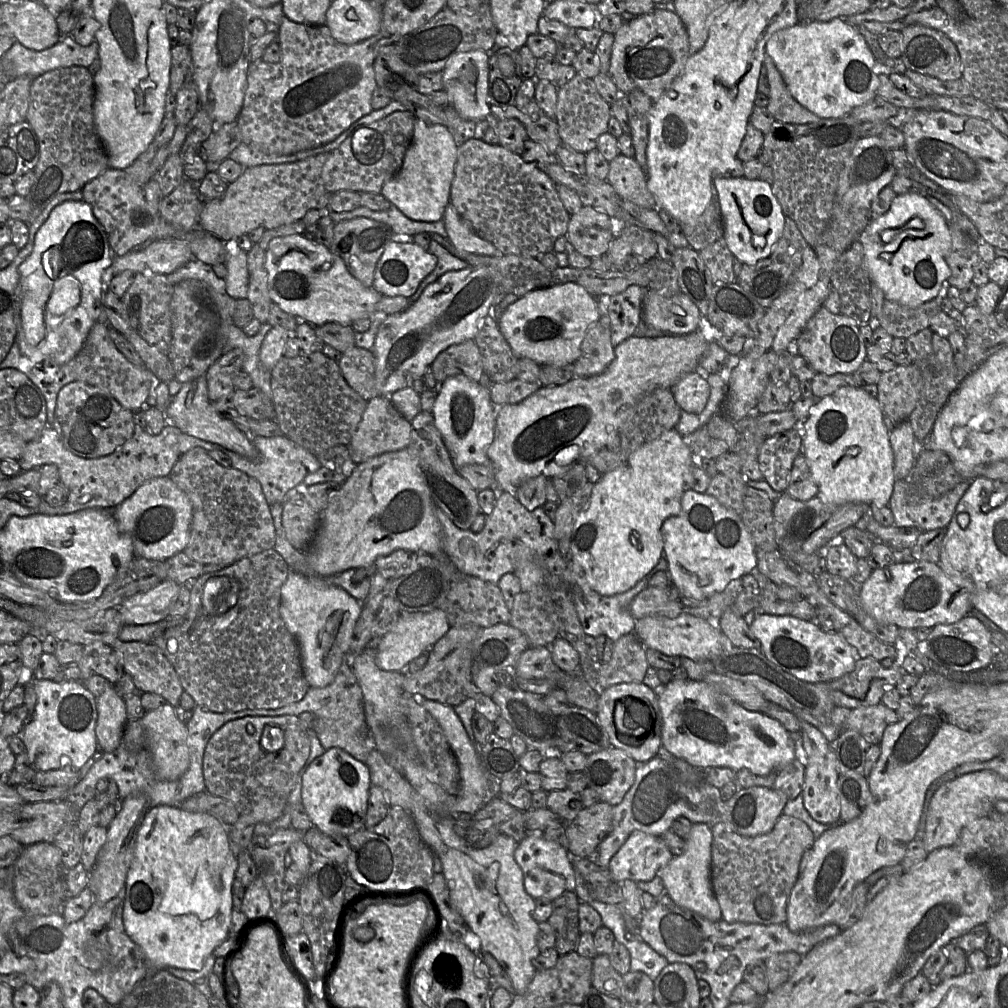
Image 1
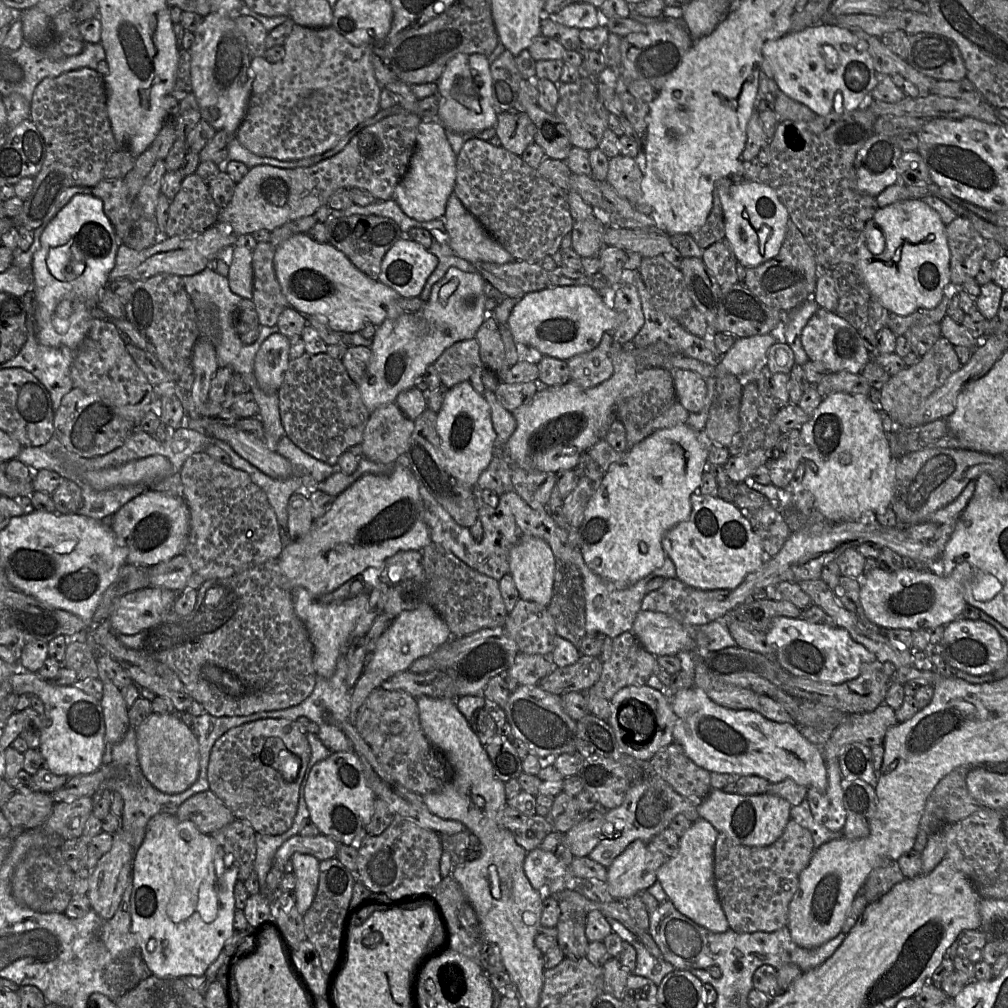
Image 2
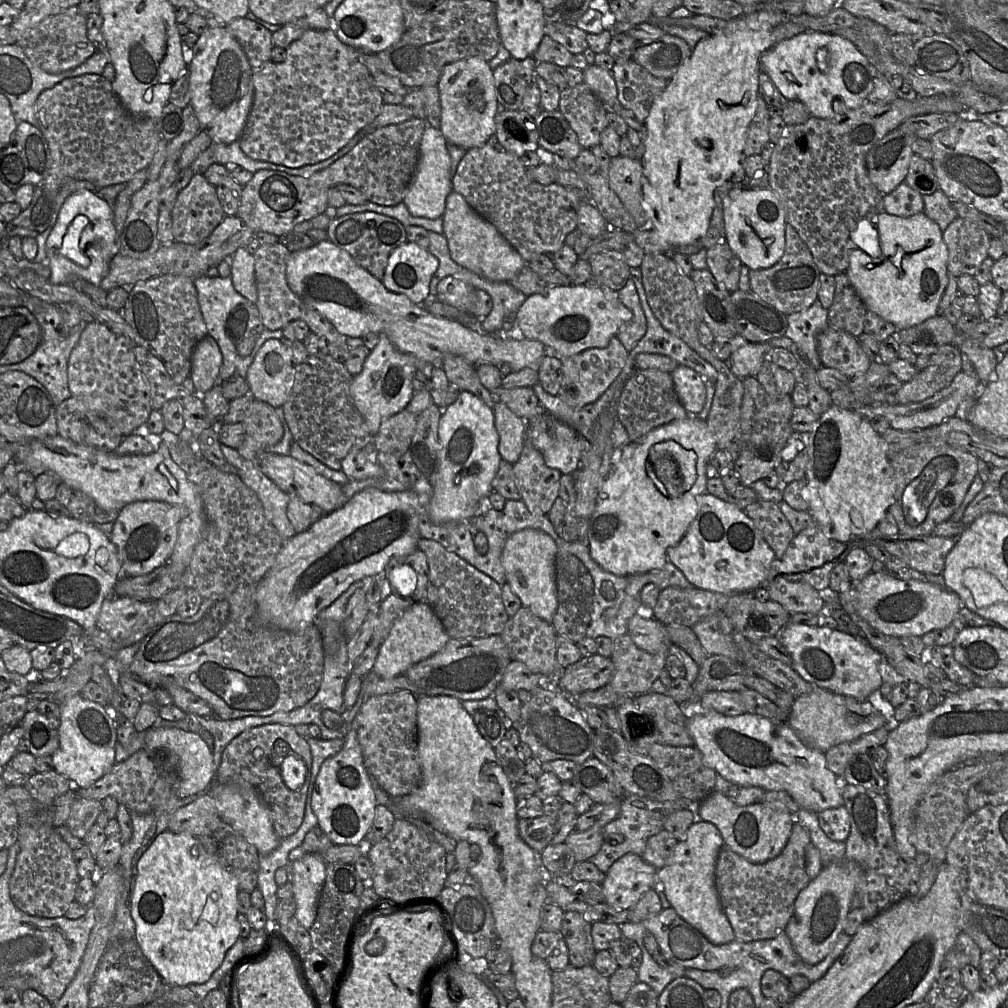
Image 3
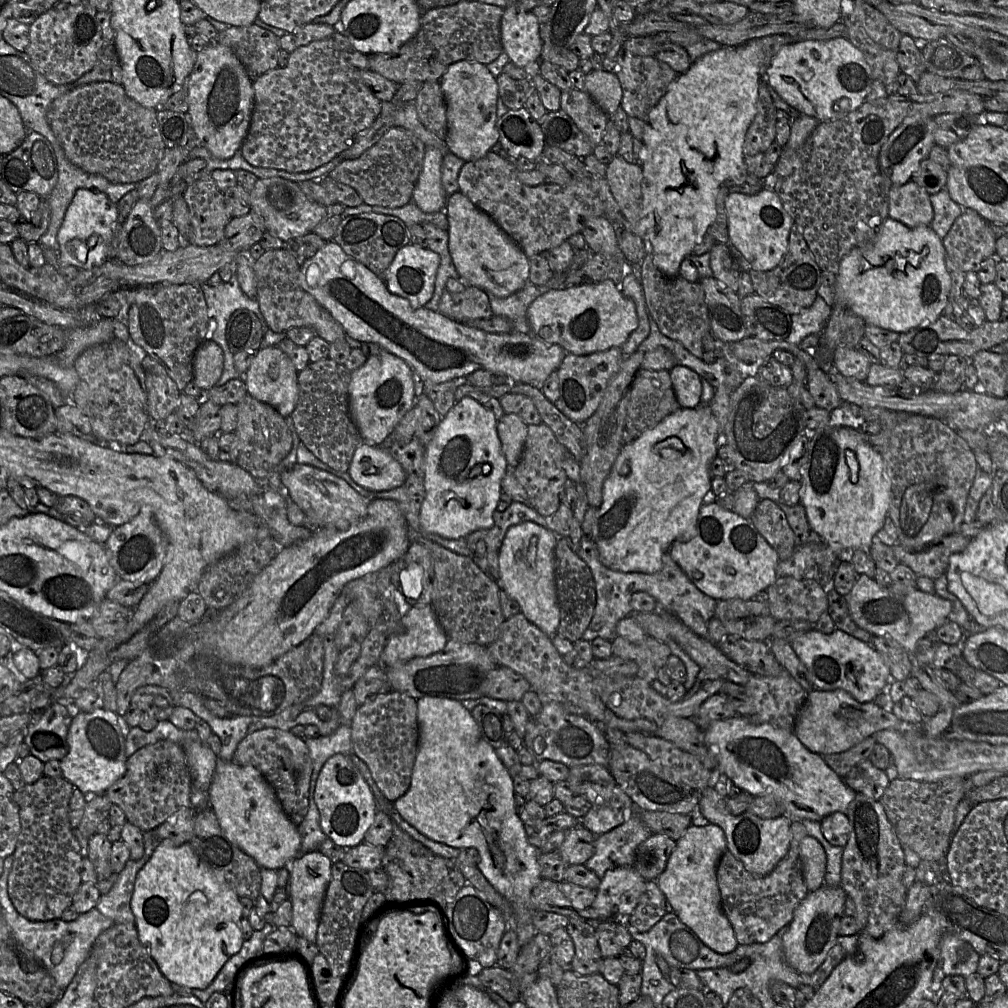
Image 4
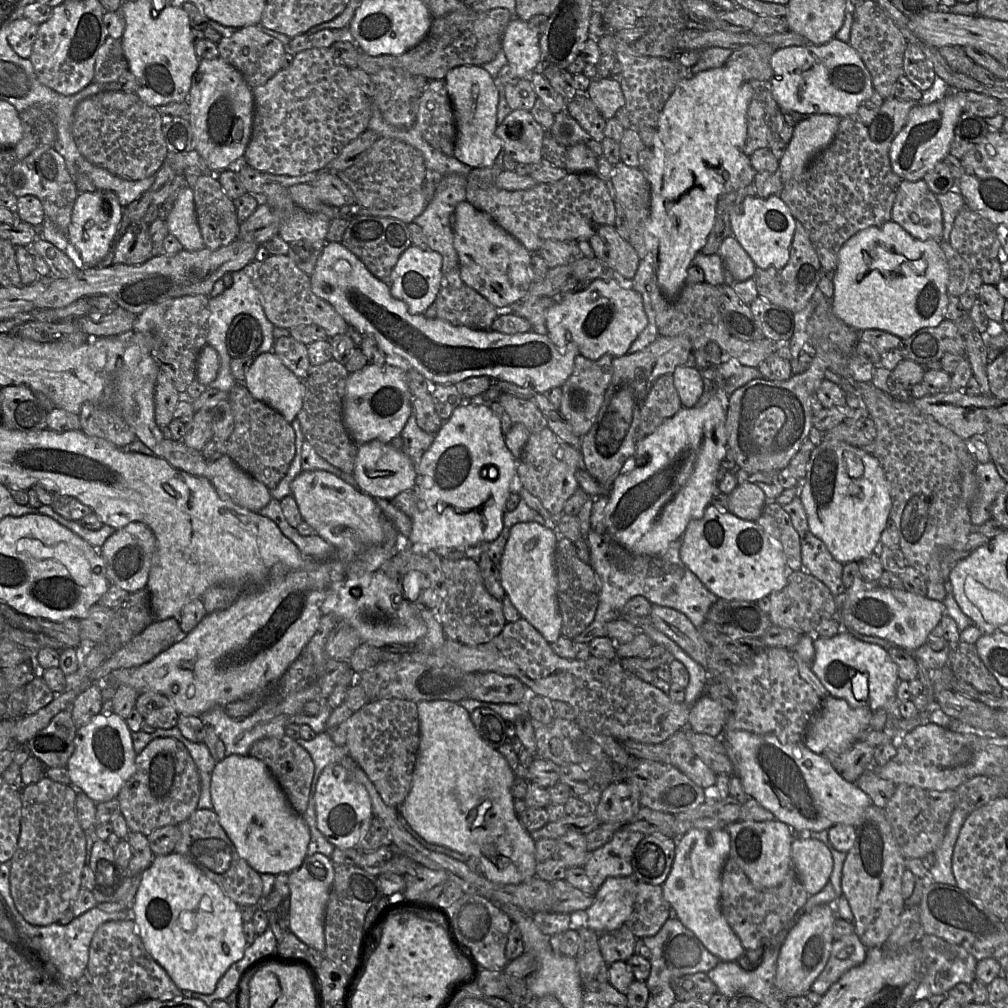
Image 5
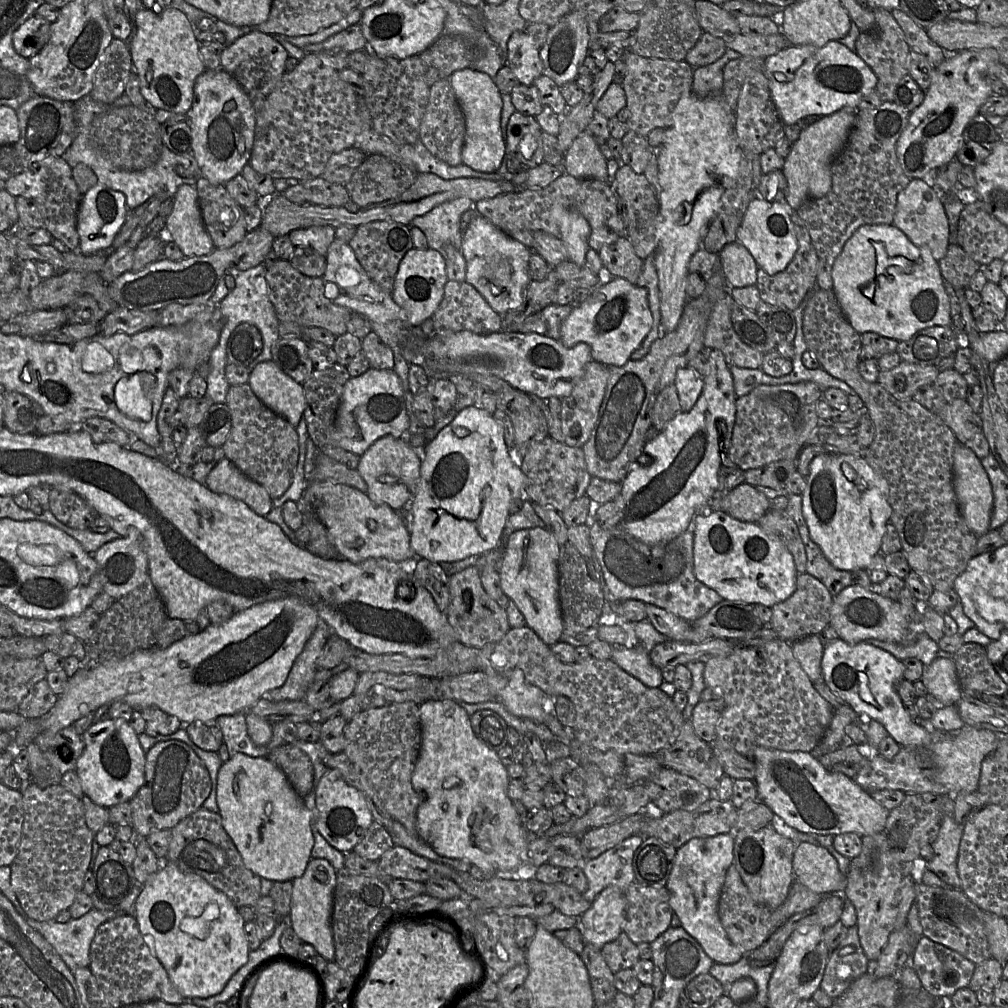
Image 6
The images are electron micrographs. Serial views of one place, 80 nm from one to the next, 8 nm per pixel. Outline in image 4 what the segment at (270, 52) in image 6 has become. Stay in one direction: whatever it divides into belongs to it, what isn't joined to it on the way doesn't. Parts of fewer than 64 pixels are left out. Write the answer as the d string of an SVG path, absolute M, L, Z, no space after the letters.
M255 23L248 26L230 26L218 34L217 42L233 51L252 80L278 67L278 53L281 50L279 38Z

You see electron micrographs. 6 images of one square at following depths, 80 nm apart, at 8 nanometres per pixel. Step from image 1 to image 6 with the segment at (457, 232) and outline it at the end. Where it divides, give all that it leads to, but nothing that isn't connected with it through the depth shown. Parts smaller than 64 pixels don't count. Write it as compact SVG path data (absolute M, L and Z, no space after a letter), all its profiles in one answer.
M475 215L463 232L462 253L466 260L466 282L483 296L494 311L504 314L521 305L532 281L528 263L531 256L529 248L507 236L483 216Z

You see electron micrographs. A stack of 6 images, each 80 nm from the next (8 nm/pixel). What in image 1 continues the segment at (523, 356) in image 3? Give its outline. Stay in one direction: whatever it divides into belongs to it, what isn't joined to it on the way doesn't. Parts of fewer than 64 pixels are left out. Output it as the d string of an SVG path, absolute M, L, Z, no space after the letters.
M305 234L273 239L266 250L265 268L272 301L315 327L329 322L352 325L359 319L371 317L383 296L374 287L366 287L356 279L343 259L329 247Z

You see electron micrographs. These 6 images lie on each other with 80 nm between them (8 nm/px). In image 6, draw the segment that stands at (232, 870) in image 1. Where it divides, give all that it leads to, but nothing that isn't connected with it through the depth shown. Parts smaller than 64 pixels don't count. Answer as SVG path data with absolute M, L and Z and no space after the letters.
M160 862L159 870L142 885L134 905L134 916L144 941L185 998L208 998L221 993L231 977L248 961L251 950L244 931L246 922L238 908L203 877L184 872L172 863Z

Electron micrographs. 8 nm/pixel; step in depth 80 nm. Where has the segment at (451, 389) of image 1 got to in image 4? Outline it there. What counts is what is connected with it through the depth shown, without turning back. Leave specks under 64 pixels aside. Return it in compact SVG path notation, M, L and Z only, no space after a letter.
M463 397L442 417L423 456L426 493L420 525L425 533L459 539L493 526L493 513L502 493L501 481L509 469L497 422L493 412L472 397Z

